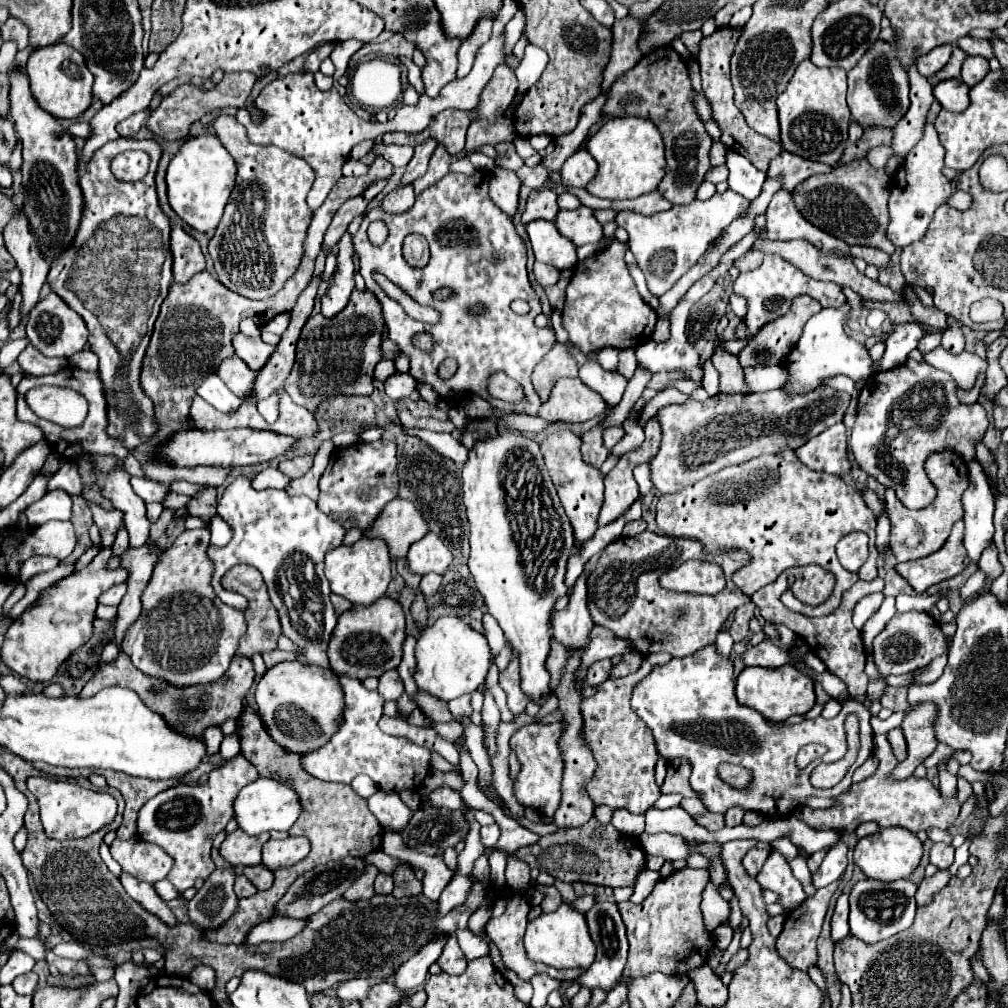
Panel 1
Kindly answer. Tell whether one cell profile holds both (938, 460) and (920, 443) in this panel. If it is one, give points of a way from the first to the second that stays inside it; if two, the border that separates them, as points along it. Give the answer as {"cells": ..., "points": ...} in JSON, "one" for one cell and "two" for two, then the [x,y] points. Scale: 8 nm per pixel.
{"cells":"two","points":[[915,510],[924,509],[935,500],[935,486],[931,483],[924,470],[927,457],[933,451],[953,450],[967,462]]}

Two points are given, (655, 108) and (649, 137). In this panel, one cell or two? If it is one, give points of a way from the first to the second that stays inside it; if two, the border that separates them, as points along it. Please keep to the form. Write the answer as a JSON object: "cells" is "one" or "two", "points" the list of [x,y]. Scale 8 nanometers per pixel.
{"cells":"two","points":[[614,118],[642,117],[652,120],[657,126],[665,146],[666,155],[666,175],[659,183],[657,190]]}

